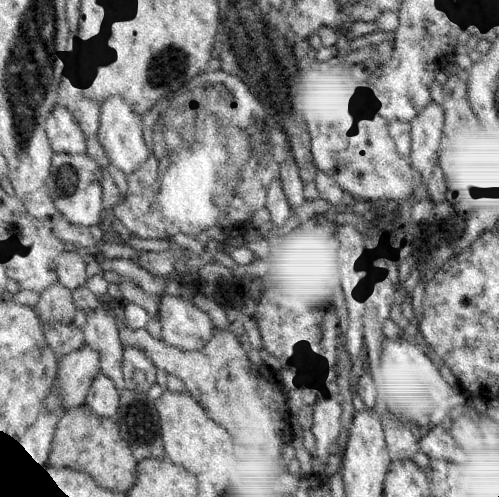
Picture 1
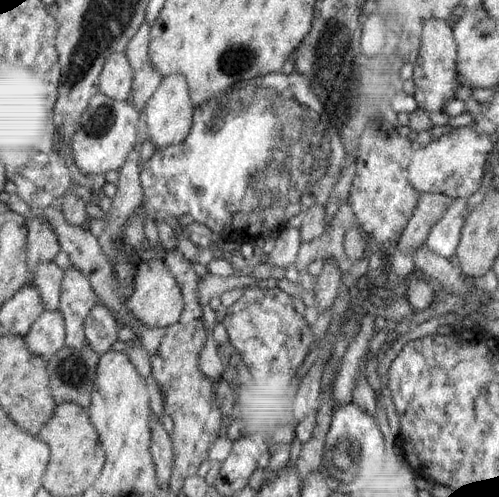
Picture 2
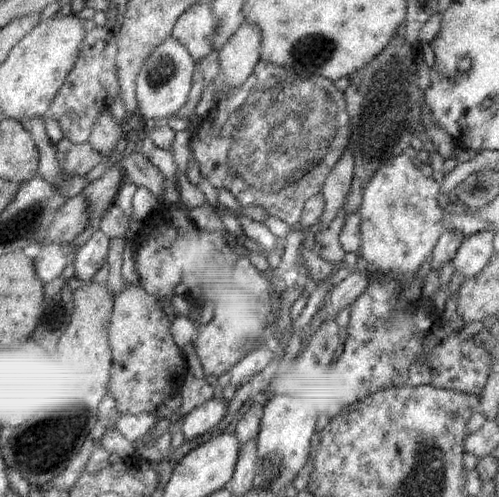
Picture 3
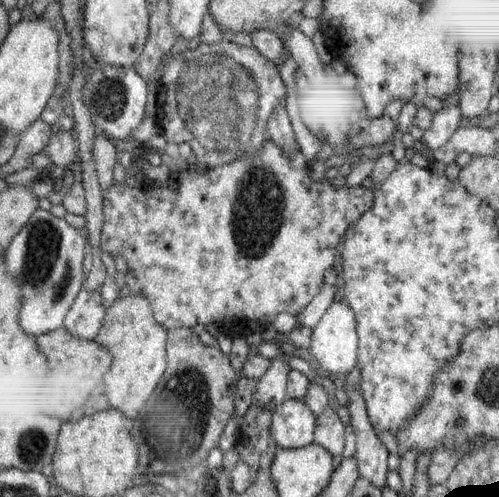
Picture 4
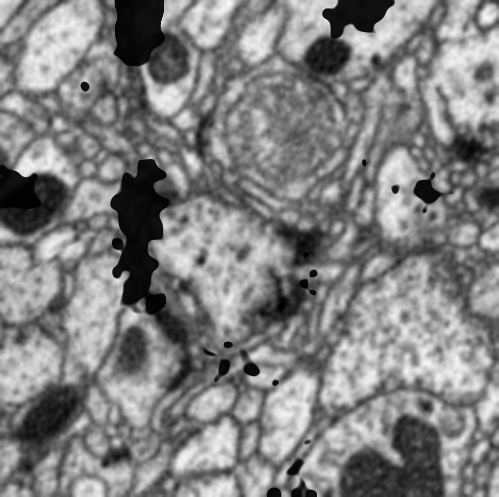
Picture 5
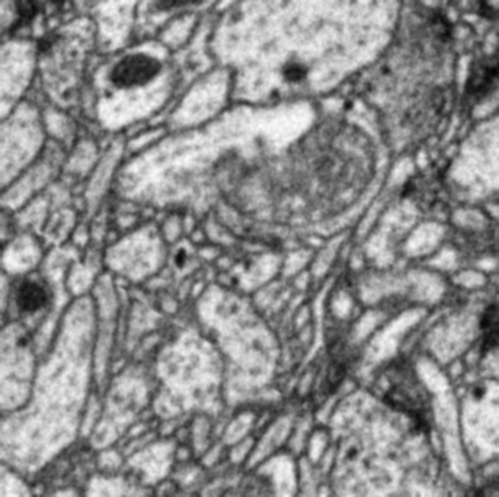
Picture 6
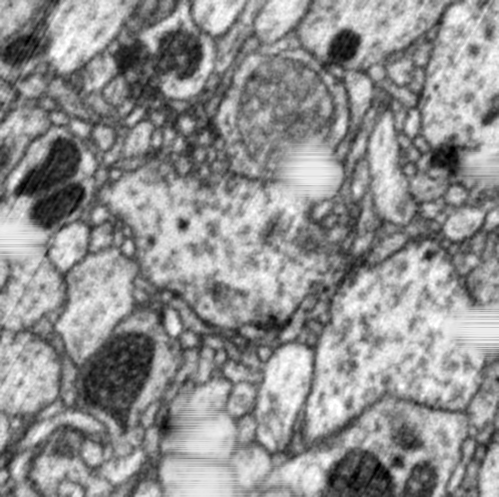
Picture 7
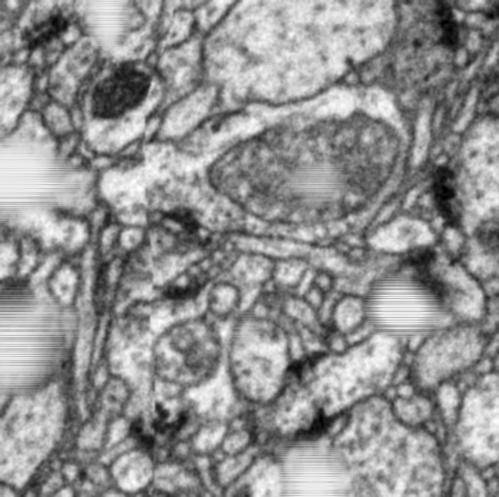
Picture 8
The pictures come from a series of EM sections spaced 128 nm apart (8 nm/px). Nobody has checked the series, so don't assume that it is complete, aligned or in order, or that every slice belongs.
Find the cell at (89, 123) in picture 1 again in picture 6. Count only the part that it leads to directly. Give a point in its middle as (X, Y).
(194, 60)

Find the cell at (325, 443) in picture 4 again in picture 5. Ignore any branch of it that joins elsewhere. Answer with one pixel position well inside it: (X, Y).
(256, 476)

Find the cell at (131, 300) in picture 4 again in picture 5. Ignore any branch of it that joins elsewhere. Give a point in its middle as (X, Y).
(103, 286)

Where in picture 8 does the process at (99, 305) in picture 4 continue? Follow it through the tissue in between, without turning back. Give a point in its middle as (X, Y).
(0, 264)

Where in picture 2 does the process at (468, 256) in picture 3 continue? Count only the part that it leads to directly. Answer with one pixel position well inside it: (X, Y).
(444, 239)

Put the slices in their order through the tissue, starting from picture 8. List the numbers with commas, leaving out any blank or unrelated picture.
8, 6, 2, 1, 3, 5, 7, 4

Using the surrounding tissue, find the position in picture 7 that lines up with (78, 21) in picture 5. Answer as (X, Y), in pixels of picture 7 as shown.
(87, 16)

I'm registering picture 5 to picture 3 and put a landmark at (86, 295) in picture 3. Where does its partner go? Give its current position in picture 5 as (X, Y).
(92, 279)

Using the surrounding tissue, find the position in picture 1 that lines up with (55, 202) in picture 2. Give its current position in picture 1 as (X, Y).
(52, 279)

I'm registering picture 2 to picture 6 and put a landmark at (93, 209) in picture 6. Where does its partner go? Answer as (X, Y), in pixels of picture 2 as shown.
(99, 274)

